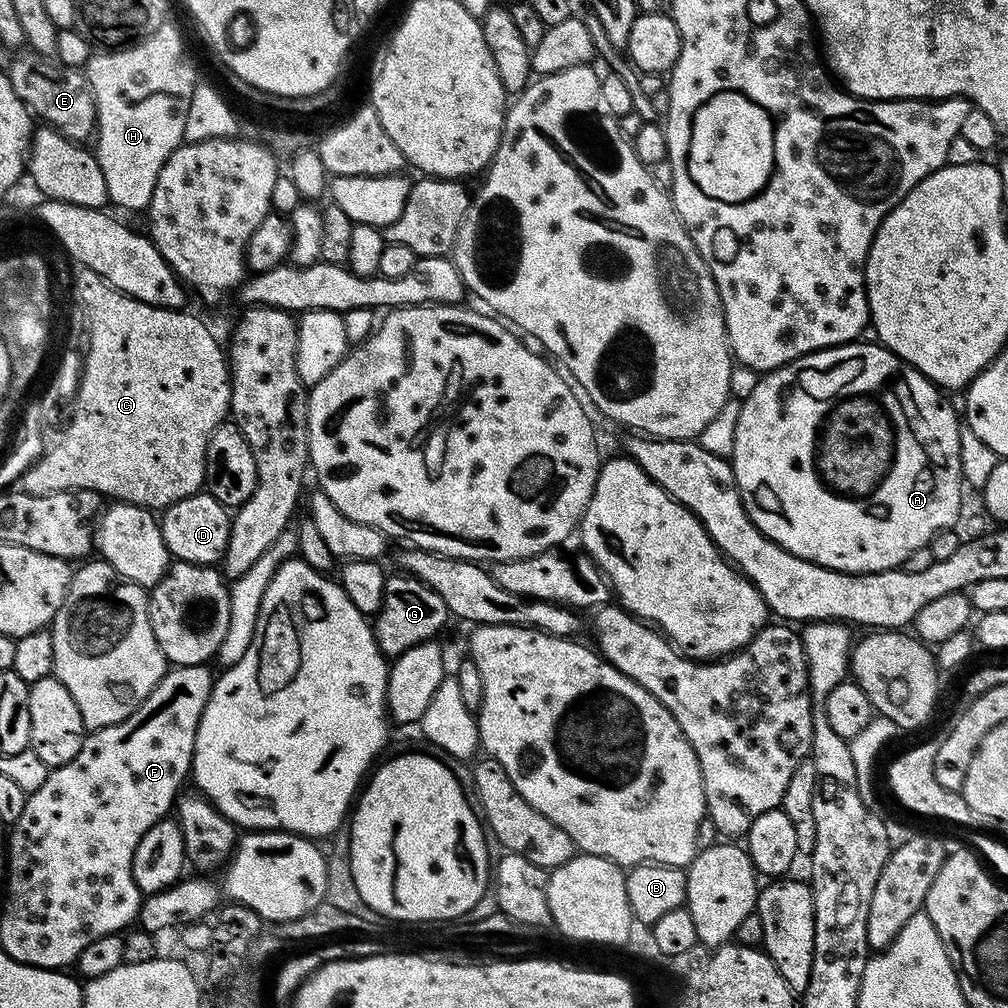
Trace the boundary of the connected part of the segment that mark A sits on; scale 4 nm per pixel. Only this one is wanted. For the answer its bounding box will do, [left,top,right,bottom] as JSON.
[730,342,962,573]

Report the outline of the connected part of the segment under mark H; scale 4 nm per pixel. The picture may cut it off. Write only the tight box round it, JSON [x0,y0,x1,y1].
[86,22,198,209]

